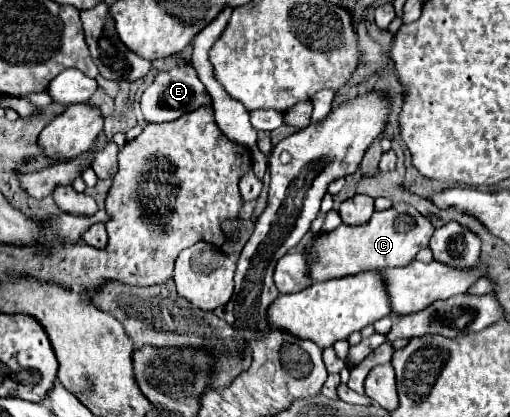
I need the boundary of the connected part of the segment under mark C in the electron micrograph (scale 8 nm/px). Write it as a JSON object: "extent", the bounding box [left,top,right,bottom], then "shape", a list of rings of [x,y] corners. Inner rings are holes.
{"extent":[310,202,434,282],"shape":[[[402,202],[392,204],[384,212],[374,212],[370,222],[364,226],[342,224],[334,232],[314,240],[312,254],[316,254],[316,262],[310,264],[310,276],[314,282],[324,282],[368,270],[382,270],[386,266],[406,266],[414,260],[418,250],[428,246],[432,234],[434,226],[420,212]]]}

